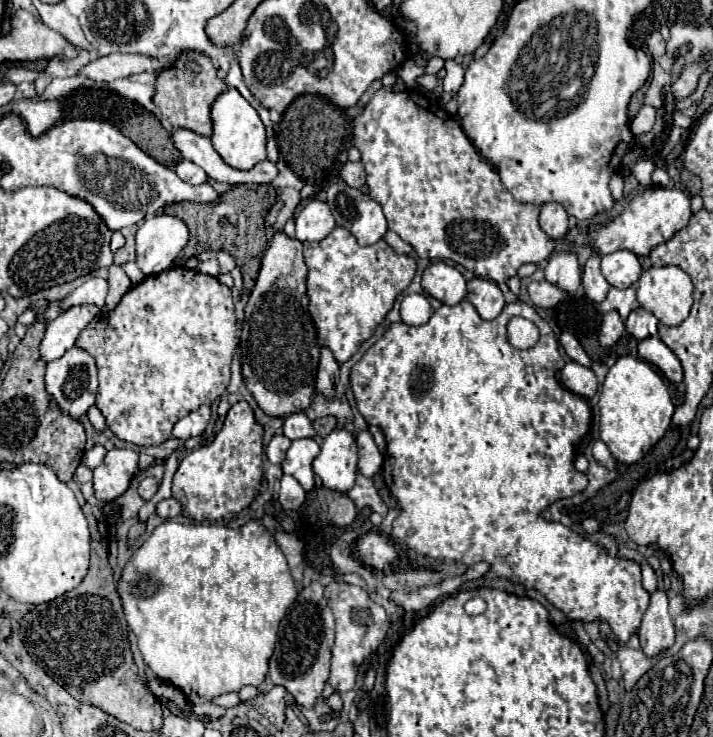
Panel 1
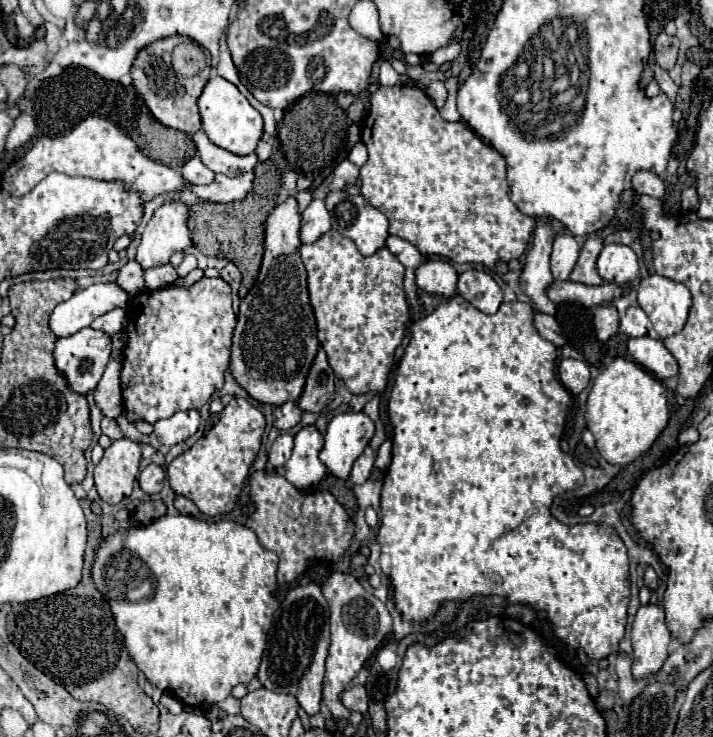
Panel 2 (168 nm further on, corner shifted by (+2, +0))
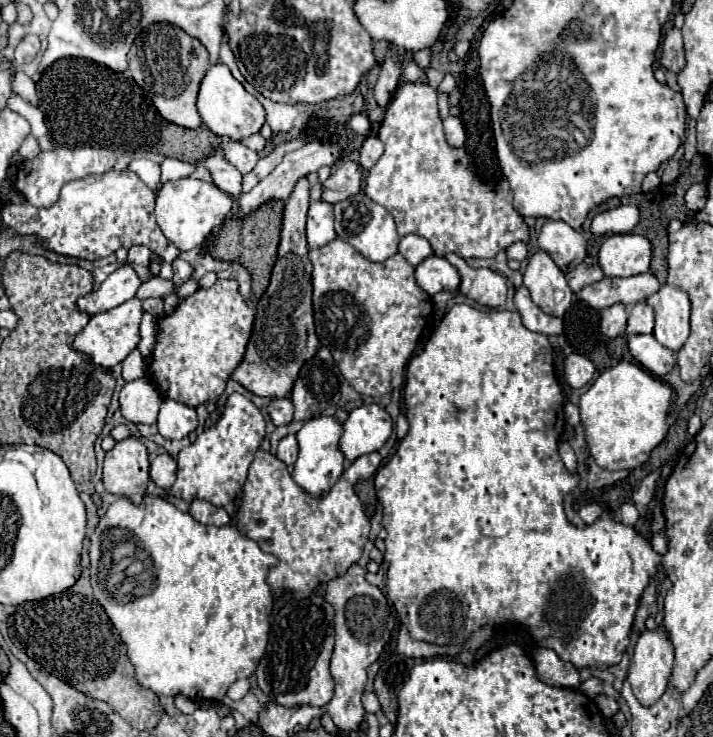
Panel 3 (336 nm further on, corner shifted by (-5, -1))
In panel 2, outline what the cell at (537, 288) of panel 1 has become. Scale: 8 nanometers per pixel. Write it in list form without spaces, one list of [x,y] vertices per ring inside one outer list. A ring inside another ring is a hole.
[[[565,280],[565,282],[553,282],[549,286],[549,298],[555,304],[577,302],[585,308],[607,304],[607,302],[611,302],[611,300],[615,300],[627,292],[629,292],[627,288],[623,288],[621,284],[615,284],[615,282],[605,282],[601,286],[587,286],[581,282]]]

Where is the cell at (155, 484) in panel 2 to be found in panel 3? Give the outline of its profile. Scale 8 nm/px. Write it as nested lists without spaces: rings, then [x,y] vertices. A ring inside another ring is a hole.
[[[168,453],[154,457],[150,463],[150,479],[162,489],[170,489],[176,481],[176,461]]]

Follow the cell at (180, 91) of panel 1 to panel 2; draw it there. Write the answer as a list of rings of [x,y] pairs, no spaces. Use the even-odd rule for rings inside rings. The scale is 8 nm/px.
[[[161,38],[155,40],[151,44],[147,44],[145,48],[141,48],[133,60],[133,68],[131,68],[131,78],[133,78],[133,86],[135,90],[143,96],[147,108],[151,110],[151,114],[165,126],[187,132],[187,134],[195,134],[197,130],[201,130],[201,116],[197,114],[197,108],[193,110],[197,98],[201,96],[201,88],[207,84],[209,80],[209,70],[211,66],[207,64],[207,68],[203,68],[197,76],[191,78],[183,78],[177,76],[175,70],[171,68],[171,52],[173,52],[173,38]]]

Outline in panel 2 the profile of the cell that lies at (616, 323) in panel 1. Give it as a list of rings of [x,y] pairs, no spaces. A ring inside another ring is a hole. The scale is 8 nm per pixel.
[[[599,306],[593,312],[593,324],[595,324],[597,338],[601,342],[609,340],[619,330],[619,314],[617,314],[617,308],[615,306]]]

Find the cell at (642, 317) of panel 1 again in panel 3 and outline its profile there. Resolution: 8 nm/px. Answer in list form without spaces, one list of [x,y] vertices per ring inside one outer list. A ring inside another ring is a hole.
[[[636,303],[634,309],[628,313],[628,327],[626,335],[638,335],[638,333],[652,333],[654,329],[654,311],[646,303]]]

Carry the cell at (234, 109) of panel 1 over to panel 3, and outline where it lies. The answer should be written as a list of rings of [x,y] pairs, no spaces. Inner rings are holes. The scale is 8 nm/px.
[[[222,63],[214,65],[202,79],[200,93],[198,93],[198,113],[202,117],[202,123],[212,133],[216,133],[218,137],[228,137],[232,141],[242,141],[254,133],[260,133],[262,125],[266,123],[266,113],[260,101],[254,95],[250,95],[242,87],[242,83],[238,83],[232,77],[230,69]]]

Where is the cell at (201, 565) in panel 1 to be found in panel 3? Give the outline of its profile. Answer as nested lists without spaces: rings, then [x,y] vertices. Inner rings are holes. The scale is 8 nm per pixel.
[[[146,495],[142,505],[138,505],[138,507],[132,505],[130,499],[118,499],[100,517],[98,527],[90,535],[90,581],[92,581],[94,597],[104,607],[106,615],[118,629],[122,641],[126,643],[128,657],[136,669],[138,683],[142,687],[154,691],[156,695],[172,695],[172,697],[186,695],[192,701],[200,701],[200,699],[222,701],[228,687],[236,679],[242,679],[242,677],[248,679],[250,675],[256,673],[256,665],[260,663],[260,659],[266,651],[266,645],[268,645],[270,613],[272,613],[274,597],[272,597],[270,585],[266,583],[266,575],[268,575],[270,567],[274,567],[274,565],[276,565],[276,557],[262,553],[260,547],[256,545],[256,541],[252,541],[250,537],[244,537],[234,525],[222,525],[222,527],[200,525],[190,513],[182,513],[168,501],[164,501],[160,497],[152,497],[152,495]]]

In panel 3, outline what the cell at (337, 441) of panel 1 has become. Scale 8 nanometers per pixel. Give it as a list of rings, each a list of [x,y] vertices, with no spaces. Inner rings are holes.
[[[362,405],[350,411],[348,419],[344,421],[338,449],[348,461],[354,461],[360,455],[368,455],[380,449],[388,441],[390,433],[390,415],[378,405]]]

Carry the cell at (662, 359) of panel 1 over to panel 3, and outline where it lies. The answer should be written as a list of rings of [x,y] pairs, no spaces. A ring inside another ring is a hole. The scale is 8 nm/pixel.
[[[636,335],[628,339],[628,347],[632,357],[650,373],[664,377],[666,373],[670,373],[676,365],[674,353],[670,349],[664,349],[664,345],[660,345],[656,341],[654,335]]]

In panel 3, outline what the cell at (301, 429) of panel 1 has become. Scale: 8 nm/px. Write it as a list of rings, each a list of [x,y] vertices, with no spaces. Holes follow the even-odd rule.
[[[272,399],[272,403],[268,405],[268,413],[276,427],[290,425],[294,419],[294,405],[290,399]]]

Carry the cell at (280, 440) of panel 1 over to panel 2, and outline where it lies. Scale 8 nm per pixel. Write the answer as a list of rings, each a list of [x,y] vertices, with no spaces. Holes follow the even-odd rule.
[[[289,432],[279,434],[277,440],[271,444],[271,450],[269,450],[269,462],[271,462],[271,466],[273,468],[283,466],[289,460],[291,450],[293,450],[293,436]]]

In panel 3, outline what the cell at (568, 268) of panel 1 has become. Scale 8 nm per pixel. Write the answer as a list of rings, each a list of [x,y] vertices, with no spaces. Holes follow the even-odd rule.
[[[546,221],[538,235],[538,247],[544,249],[564,273],[580,265],[588,255],[586,239],[564,221]]]

